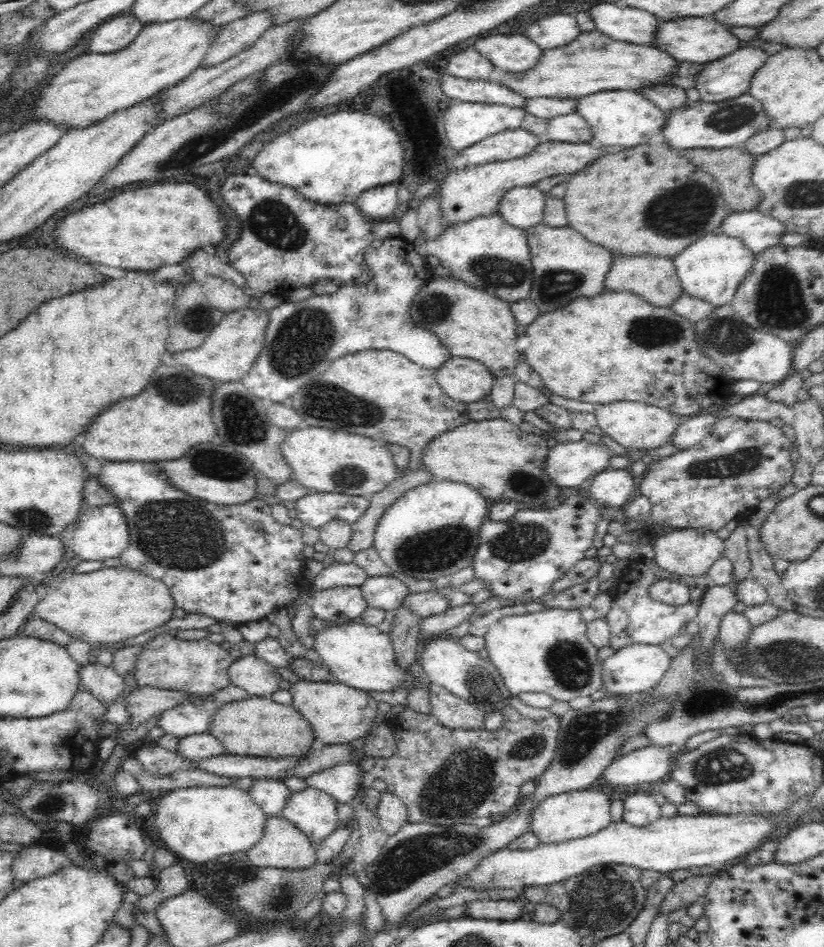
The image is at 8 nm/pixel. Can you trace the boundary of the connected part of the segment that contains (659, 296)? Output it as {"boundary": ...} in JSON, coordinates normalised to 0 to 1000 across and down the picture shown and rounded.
{"boundary":[[[752,269],[744,271],[743,283],[733,295],[735,306],[773,310],[796,324],[812,324],[828,309],[817,273],[791,269]]]}

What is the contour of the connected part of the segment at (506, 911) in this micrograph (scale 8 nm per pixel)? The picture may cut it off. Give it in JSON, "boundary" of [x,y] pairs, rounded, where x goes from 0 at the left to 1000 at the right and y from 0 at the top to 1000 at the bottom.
{"boundary":[[[631,949],[574,950],[562,956],[567,967],[590,971],[626,971],[637,962]]]}

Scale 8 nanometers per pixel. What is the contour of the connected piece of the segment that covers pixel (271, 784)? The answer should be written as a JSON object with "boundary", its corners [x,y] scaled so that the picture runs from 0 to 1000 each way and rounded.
{"boundary":[[[311,823],[302,834],[305,844],[323,859],[323,862],[341,862],[341,855],[353,835],[347,828],[335,823]]]}

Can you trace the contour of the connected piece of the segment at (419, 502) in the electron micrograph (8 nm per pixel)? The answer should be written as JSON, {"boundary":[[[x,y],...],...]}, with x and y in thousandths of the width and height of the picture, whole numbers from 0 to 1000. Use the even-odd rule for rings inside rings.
{"boundary":[[[524,507],[511,511],[492,520],[466,540],[453,566],[453,577],[478,607],[493,605],[504,611],[523,614],[534,608],[549,607],[572,598],[573,588],[580,579],[581,558],[592,545],[595,531],[595,528],[568,511],[549,507]]]}

